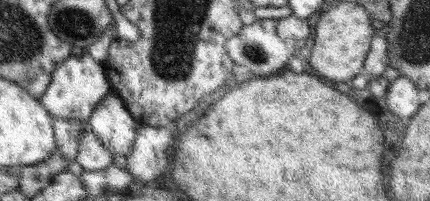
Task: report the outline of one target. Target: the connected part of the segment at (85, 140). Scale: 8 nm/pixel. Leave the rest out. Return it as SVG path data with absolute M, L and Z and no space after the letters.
M86 133L80 141L80 153L76 155L76 163L80 163L84 170L98 171L106 169L112 165L114 154L108 150L100 138L96 138L96 134Z

